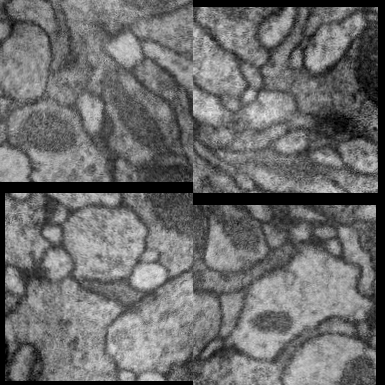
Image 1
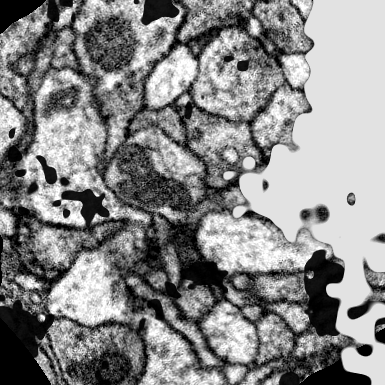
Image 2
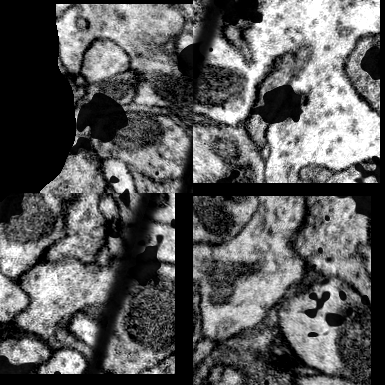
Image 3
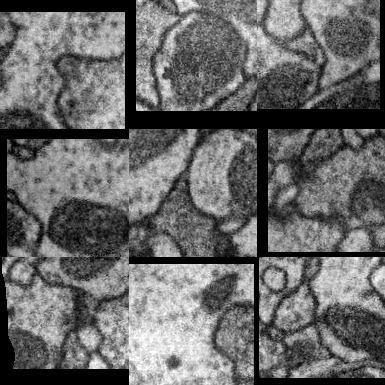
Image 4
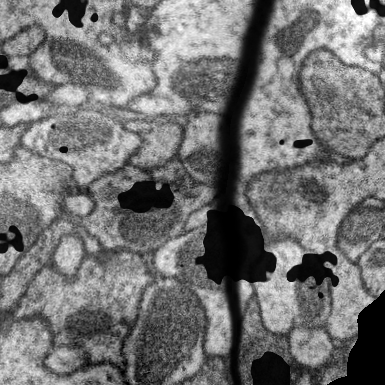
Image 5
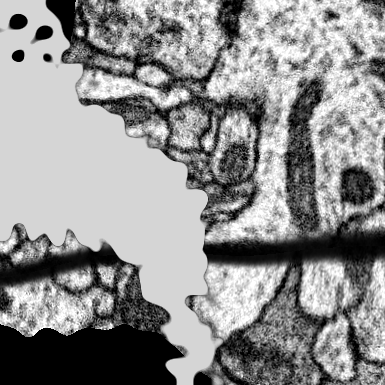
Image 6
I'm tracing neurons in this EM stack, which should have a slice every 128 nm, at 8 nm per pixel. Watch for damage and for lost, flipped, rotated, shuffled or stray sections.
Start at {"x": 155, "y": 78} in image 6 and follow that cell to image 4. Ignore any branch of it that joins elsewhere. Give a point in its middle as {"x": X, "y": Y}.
{"x": 310, "y": 371}

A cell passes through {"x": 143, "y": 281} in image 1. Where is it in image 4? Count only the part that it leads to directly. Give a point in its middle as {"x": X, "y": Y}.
{"x": 148, "y": 323}

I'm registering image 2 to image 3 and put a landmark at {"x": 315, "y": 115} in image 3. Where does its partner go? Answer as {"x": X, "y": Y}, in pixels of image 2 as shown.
{"x": 130, "y": 276}

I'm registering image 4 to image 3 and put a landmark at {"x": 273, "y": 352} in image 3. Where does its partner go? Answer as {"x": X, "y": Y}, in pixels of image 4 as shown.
{"x": 184, "y": 222}

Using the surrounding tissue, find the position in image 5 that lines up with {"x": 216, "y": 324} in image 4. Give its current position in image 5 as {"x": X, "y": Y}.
{"x": 297, "y": 62}

